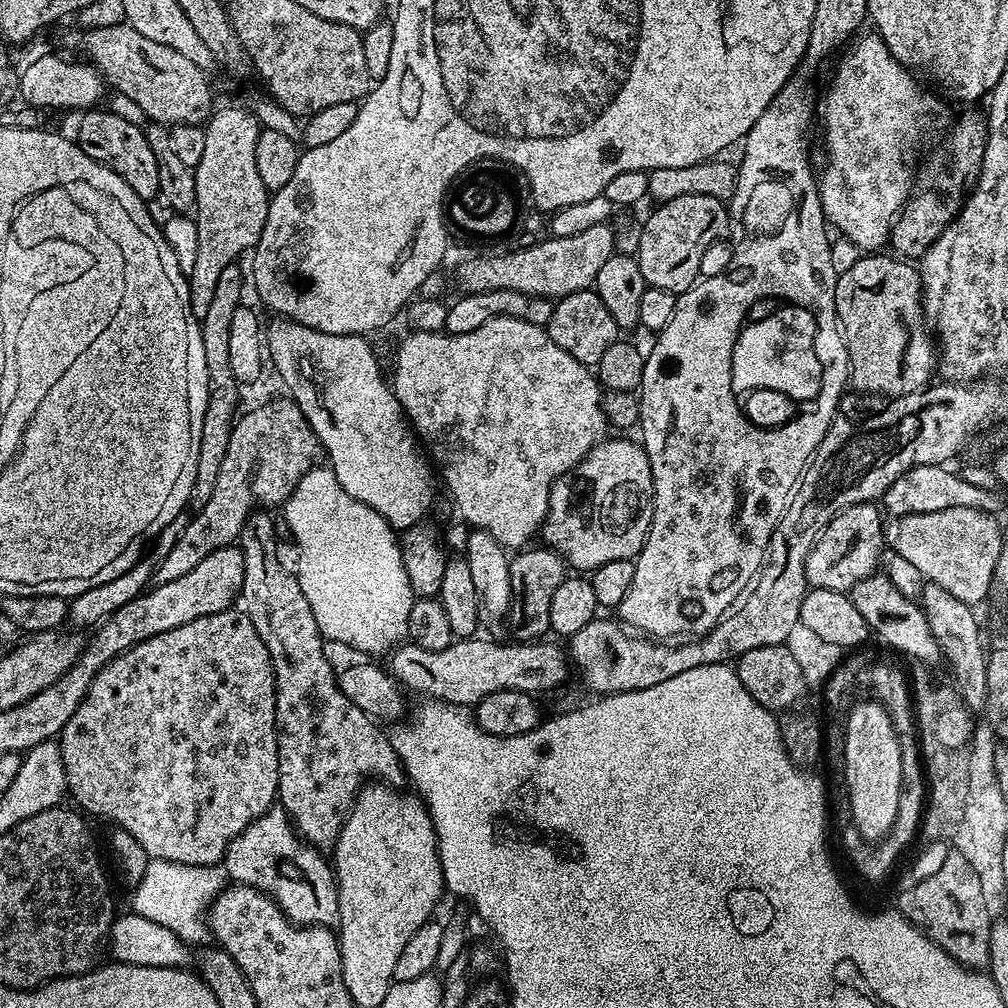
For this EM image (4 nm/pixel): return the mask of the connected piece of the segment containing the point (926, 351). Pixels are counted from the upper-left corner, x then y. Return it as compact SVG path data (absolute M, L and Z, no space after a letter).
M892 254L880 255L861 255L850 270L837 275L836 319L848 346L851 387L872 396L909 396L933 383L938 348L926 323L919 267Z

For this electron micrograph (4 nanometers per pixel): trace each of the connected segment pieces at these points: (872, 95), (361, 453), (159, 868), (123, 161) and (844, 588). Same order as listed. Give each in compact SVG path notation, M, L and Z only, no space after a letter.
M865 34L857 35L855 39L847 45L843 55L839 57L841 60L840 65L836 68L836 77L833 78L832 85L828 88L828 97L826 97L825 100L823 97L822 100L822 112L824 108L824 144L828 147L828 165L824 168L824 176L822 172L822 175L819 177L818 187L820 190L820 205L824 207L827 223L831 225L835 231L837 228L837 230L841 232L839 235L843 237L843 239L852 242L858 249L880 250L883 249L880 247L885 247L885 245L889 243L892 225L895 223L897 216L903 210L905 204L914 192L914 171L912 172L911 166L907 164L908 155L911 154L912 147L914 147L923 136L928 136L931 132L941 131L940 133L943 133L945 129L949 127L954 112L948 109L949 101L947 99L941 98L935 91L932 91L933 93L927 92L927 90L920 85L923 83L893 58L884 39L875 34L869 34L869 36L864 35Z
M272 318L266 324L267 359L271 367L272 364L276 367L281 382L288 387L287 395L300 407L306 422L320 440L323 455L326 460L328 456L327 463L342 490L346 490L350 498L382 514L391 528L413 528L427 517L424 515L432 508L434 468L429 457L416 449L418 437L404 414L404 407L392 391L386 372L380 369L375 350L364 340L367 339L363 335L326 334L287 318Z
M149 859L145 874L134 885L136 893L132 900L136 904L152 904L150 912L156 918L188 916L187 939L192 942L204 939L207 941L210 933L204 915L211 908L216 895L223 892L228 883L228 873L224 871L223 863L186 866L182 862Z
M100 108L85 111L79 126L76 142L87 154L89 161L111 168L118 173L131 189L146 202L159 195L158 162L146 140L143 129L126 122L109 110Z
M875 503L855 504L838 513L820 533L806 558L804 573L809 585L849 593L856 583L875 573L881 567L880 554L886 547L886 524L880 516L881 509Z

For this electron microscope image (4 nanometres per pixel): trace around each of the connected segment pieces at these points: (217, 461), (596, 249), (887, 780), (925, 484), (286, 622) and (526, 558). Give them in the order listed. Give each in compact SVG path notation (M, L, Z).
M226 264L222 274L218 274L214 298L211 299L206 316L200 320L202 350L206 354L208 396L202 420L202 437L199 438L198 468L195 471L195 485L192 487L191 503L198 508L205 504L214 490L214 483L217 481L218 471L221 470L230 434L238 416L238 394L242 392L241 385L234 378L234 370L230 370L230 318L234 318L234 310L242 306L243 300L240 299L244 296L244 280L246 284L245 269L243 272L238 264Z
M611 223L592 224L569 236L545 238L529 243L529 248L504 252L501 256L476 256L460 268L460 292L486 290L518 290L518 294L547 296L555 302L561 296L591 289L598 278L598 270L616 252L616 234Z
M871 698L854 704L847 709L848 721L844 724L844 784L848 787L848 808L852 811L850 820L864 841L879 842L894 826L898 815L898 796L906 756L900 753L903 752L902 746L884 706Z
M916 464L910 470L906 470L906 474L899 476L890 486L890 490L886 490L882 498L883 511L892 518L910 514L926 514L947 508L969 508L979 512L999 513L1000 500L996 492L982 490L971 482L966 482L966 478L962 478L959 471L951 472L950 469L951 467L942 464L930 466Z
M254 510L246 518L246 522L240 531L238 546L242 550L244 577L242 578L242 590L240 591L239 599L242 601L242 604L244 600L244 605L242 605L244 615L250 618L258 638L262 638L266 650L272 655L272 669L276 675L276 741L278 742L278 774L280 775L280 786L278 789L279 807L288 813L292 821L292 827L296 829L297 836L305 844L311 844L313 848L328 850L335 845L344 821L348 813L352 811L352 801L356 799L356 794L360 791L365 781L369 778L375 778L377 781L386 784L400 786L405 783L406 773L404 765L400 763L398 754L394 750L389 733L387 731L383 732L380 729L383 727L377 721L366 715L362 710L358 710L358 706L354 706L354 702L350 702L350 698L346 698L346 694L342 694L337 673L334 671L334 668L332 672L332 664L328 661L327 654L324 653L326 641L320 635L318 622L314 622L314 610L310 610L310 602L306 602L306 594L302 594L302 586L296 580L295 575L291 571L287 572L284 569L283 562L276 557L276 524L272 521L272 515L273 513L268 510Z
M547 546L536 547L517 551L509 559L512 604L506 617L506 624L512 627L512 632L516 635L513 637L520 642L536 642L547 637L544 635L549 635L550 602L554 598L554 590L562 586L566 575L566 565L558 553Z

